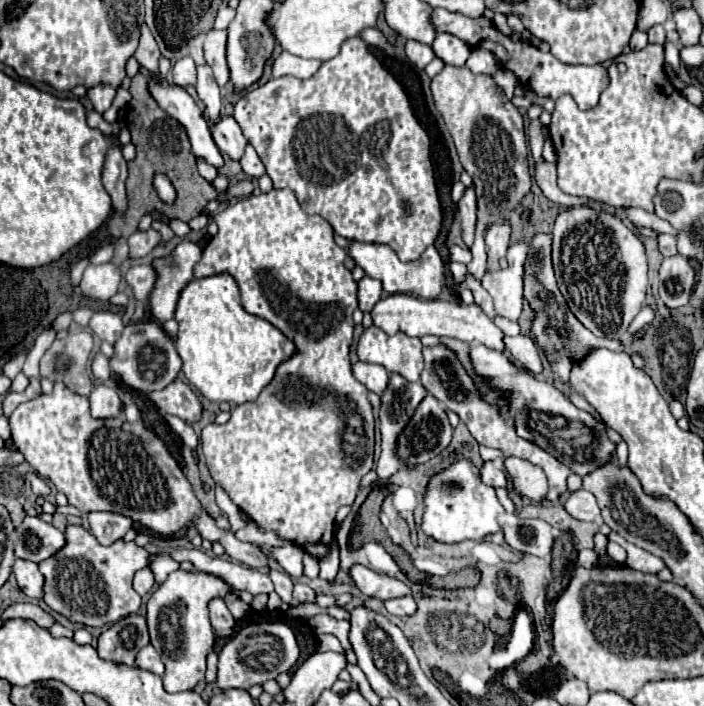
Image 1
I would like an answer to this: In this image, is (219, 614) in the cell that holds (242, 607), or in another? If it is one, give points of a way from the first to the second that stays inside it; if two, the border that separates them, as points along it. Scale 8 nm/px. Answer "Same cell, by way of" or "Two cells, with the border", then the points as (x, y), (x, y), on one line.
Two cells, with the border (225, 599), (226, 606), (228, 606), (230, 612), (232, 613), (232, 616), (234, 616), (234, 618), (237, 621)

